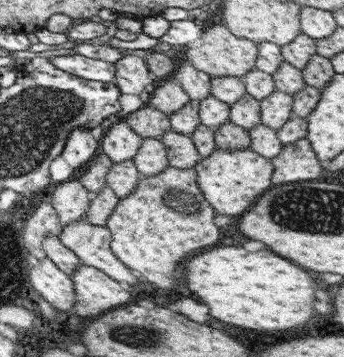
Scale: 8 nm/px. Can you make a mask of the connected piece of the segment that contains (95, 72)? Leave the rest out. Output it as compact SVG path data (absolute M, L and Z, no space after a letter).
M81 54L61 55L48 59L57 69L89 81L113 83L115 64L92 59Z

